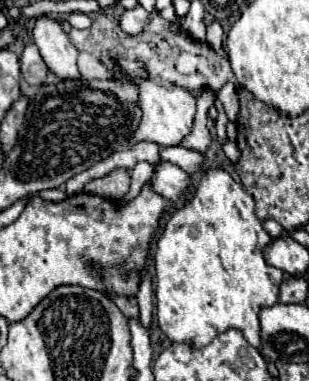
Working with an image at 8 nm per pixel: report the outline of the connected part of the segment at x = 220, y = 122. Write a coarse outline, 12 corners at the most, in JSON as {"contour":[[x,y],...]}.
{"contour":[[219,100],[214,106],[218,110],[215,120],[216,134],[222,144],[228,140],[226,125],[229,122]]}

